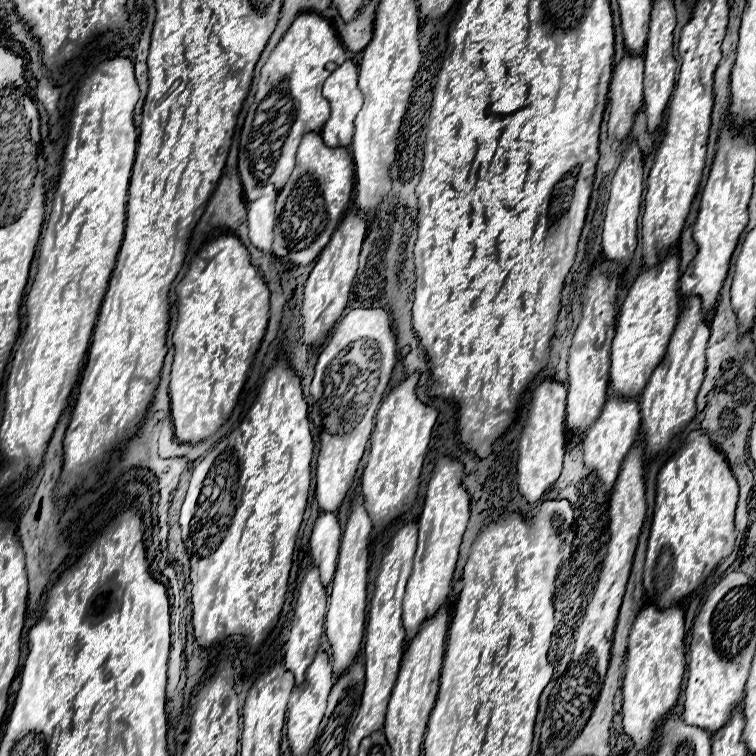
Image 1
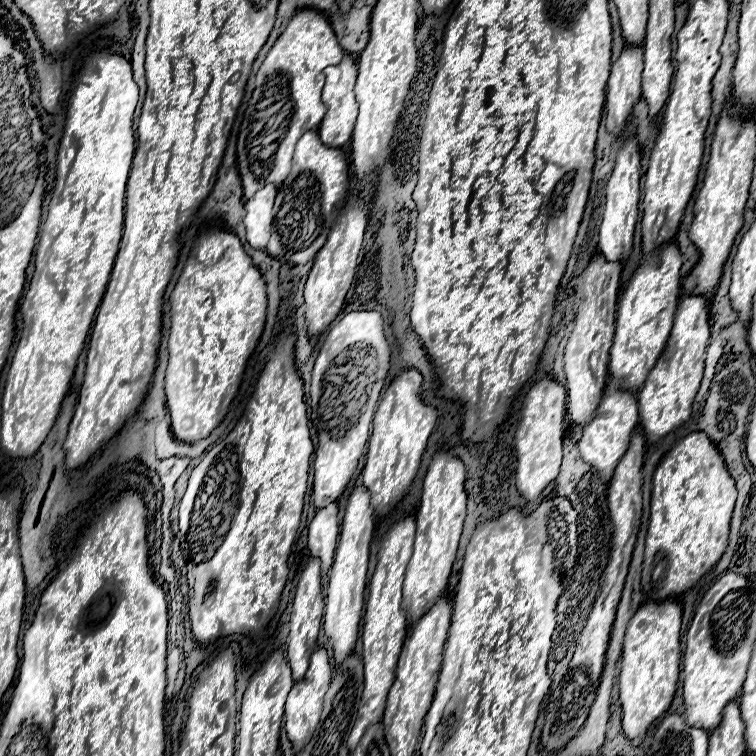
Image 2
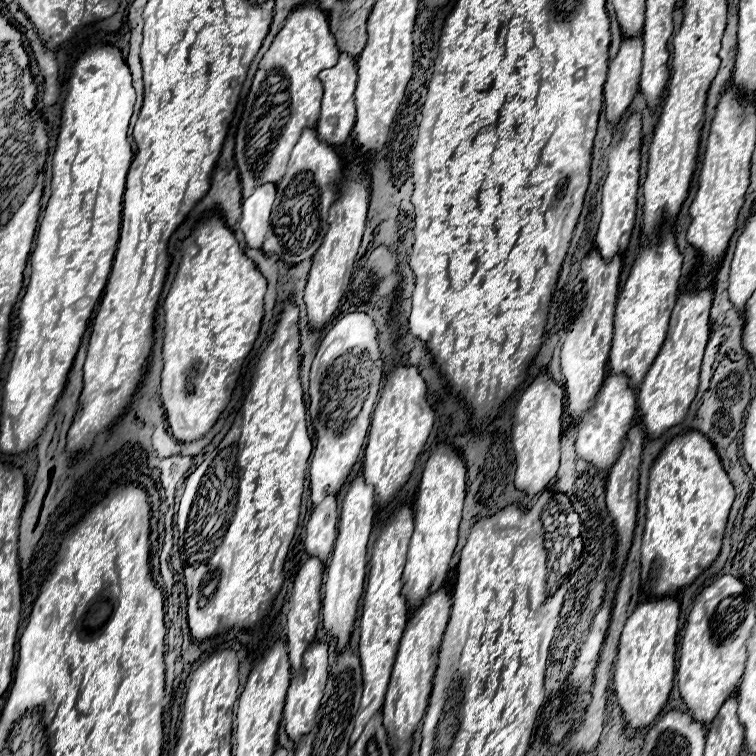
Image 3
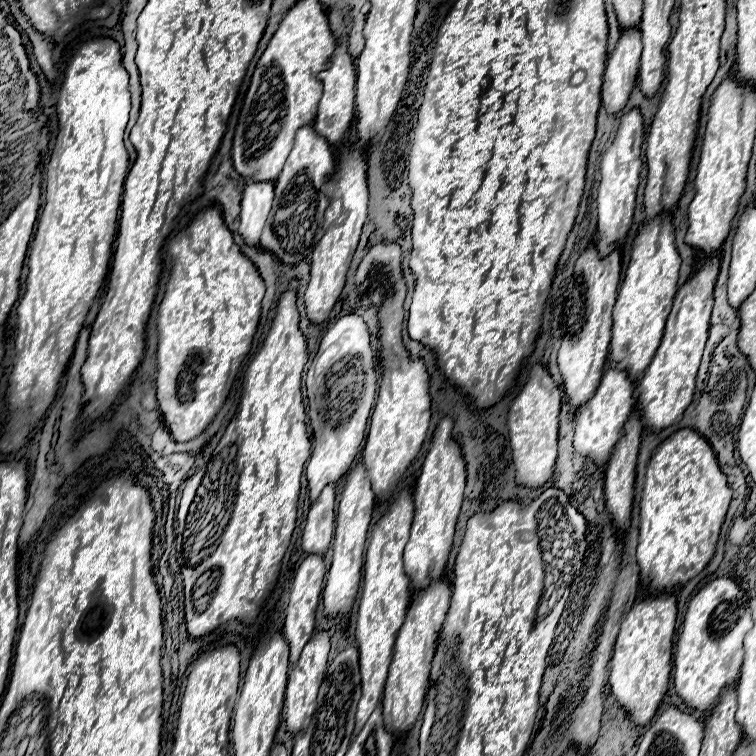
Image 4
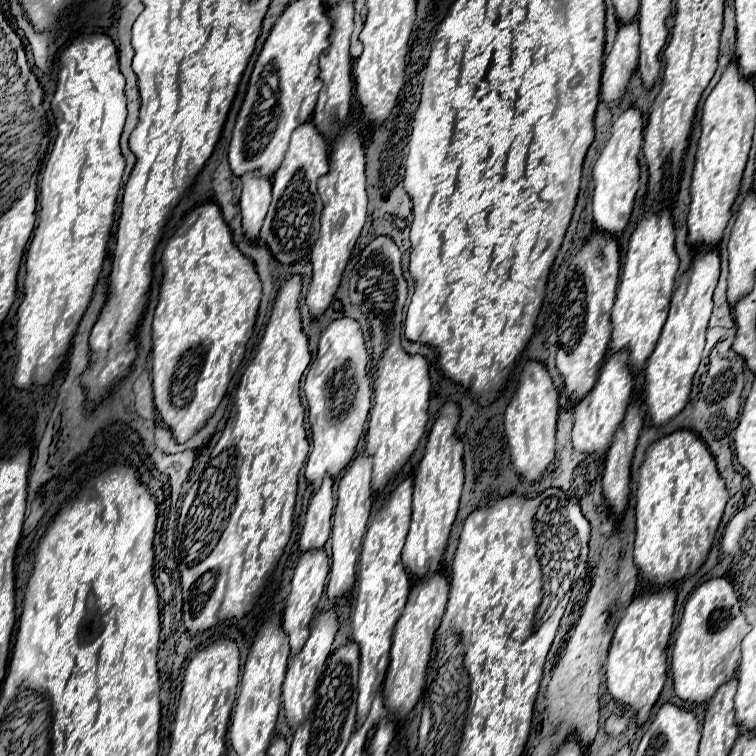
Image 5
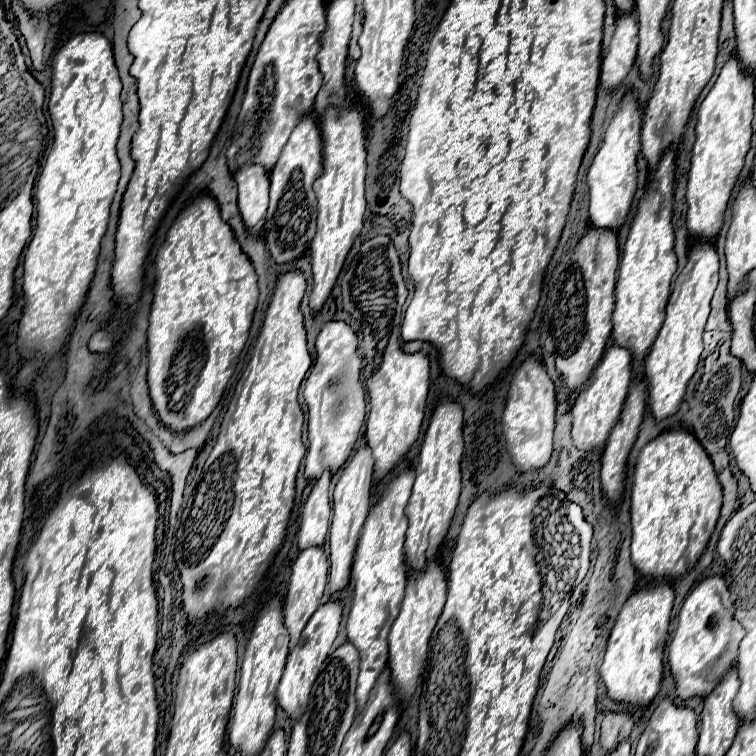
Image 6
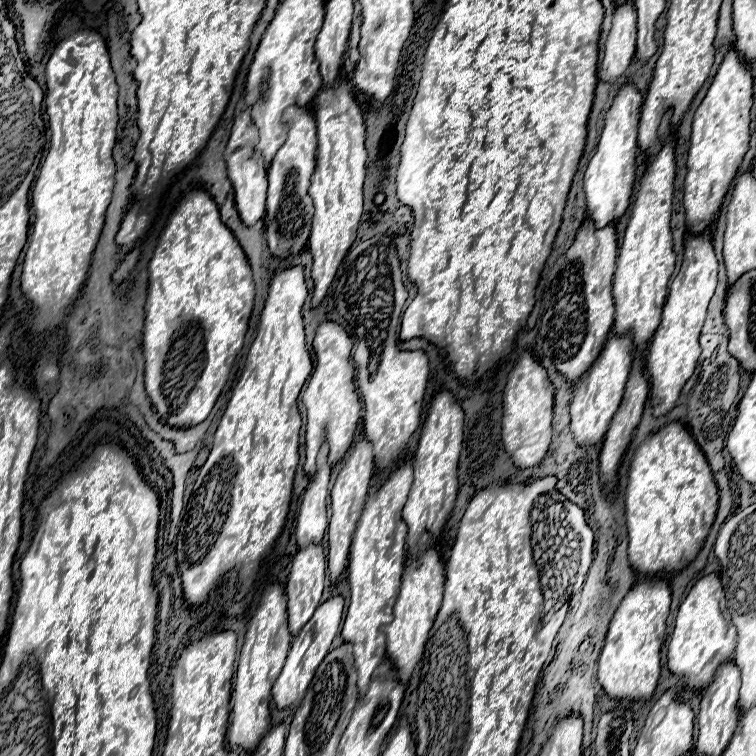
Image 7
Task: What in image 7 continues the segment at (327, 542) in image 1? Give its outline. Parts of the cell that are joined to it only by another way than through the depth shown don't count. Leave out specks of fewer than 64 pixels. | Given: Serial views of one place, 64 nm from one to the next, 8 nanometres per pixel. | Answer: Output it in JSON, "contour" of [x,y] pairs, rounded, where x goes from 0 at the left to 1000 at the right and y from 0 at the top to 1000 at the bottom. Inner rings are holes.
{"contour":[[[426,585],[418,606],[418,624],[410,632],[410,640],[402,651],[402,659],[394,675],[394,690],[389,701],[394,722],[423,720],[434,698],[431,659],[437,648],[437,622],[439,616],[434,614],[434,587]]]}

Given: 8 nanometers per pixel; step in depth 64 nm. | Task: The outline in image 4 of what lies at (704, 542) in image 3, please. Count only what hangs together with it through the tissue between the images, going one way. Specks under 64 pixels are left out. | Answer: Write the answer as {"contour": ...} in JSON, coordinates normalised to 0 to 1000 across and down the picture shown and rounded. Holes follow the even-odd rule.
{"contour":[[[910,566],[897,569],[889,577],[862,598],[847,661],[841,741],[849,770],[868,783],[907,772],[931,754],[947,728],[952,696],[968,659],[968,648],[960,640],[960,630],[952,624],[939,587]]]}

